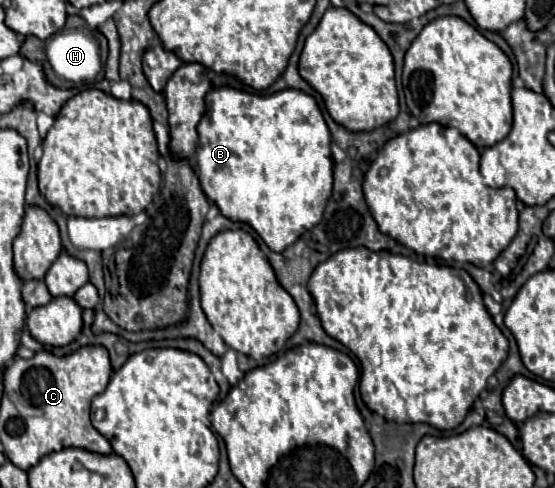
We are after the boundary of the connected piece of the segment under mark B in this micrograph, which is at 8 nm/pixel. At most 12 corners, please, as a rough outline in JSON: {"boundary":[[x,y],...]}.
{"boundary":[[291,88],[207,92],[197,176],[285,250],[331,198],[331,134]]}

